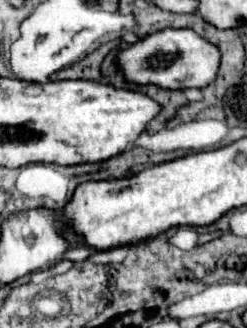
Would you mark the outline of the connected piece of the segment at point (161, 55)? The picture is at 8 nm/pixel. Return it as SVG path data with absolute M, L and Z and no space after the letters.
M165 28L145 38L137 40L129 48L121 50L115 56L115 66L123 72L125 82L147 86L155 84L165 90L183 90L183 88L203 88L207 86L219 68L219 50L207 40L199 38L193 30L173 30Z

